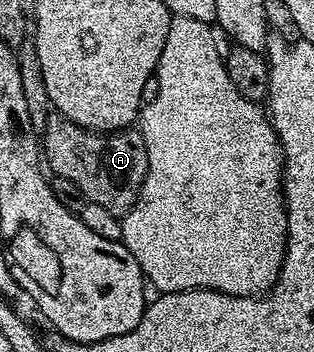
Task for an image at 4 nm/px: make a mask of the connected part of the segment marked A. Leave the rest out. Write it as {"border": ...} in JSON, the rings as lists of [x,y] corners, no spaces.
{"border":[[[55,113],[49,114],[47,123],[42,127],[42,155],[50,171],[50,166],[52,166],[51,174],[53,176],[66,181],[74,181],[74,185],[78,185],[78,189],[82,189],[87,202],[102,205],[102,209],[110,209],[110,213],[121,217],[138,201],[142,181],[146,177],[148,168],[146,141],[141,137],[139,130],[125,129],[107,133],[87,131],[85,127],[74,125],[74,121]]]}

